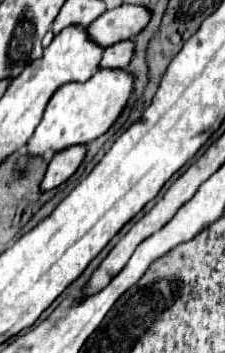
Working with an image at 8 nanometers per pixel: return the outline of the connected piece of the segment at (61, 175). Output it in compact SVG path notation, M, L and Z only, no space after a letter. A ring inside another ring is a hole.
M73 145L73 147L63 149L61 153L55 153L55 157L51 159L51 163L47 167L41 189L47 191L47 189L53 189L53 187L61 185L63 181L67 181L77 171L77 167L83 163L85 153L87 153L87 147L83 147L83 145Z

